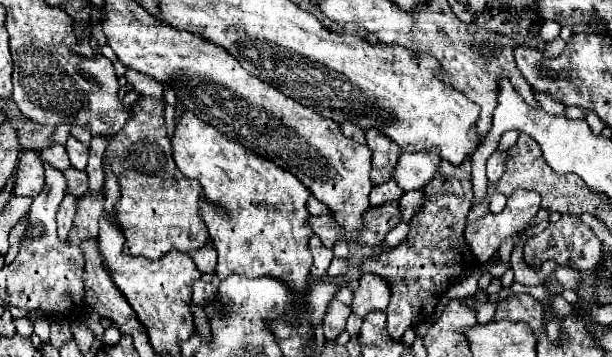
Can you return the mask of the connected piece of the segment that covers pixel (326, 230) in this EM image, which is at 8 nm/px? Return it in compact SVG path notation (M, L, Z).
M322 215L322 217L310 217L308 219L312 229L314 229L314 235L320 237L320 241L326 245L326 247L334 247L334 243L338 241L338 237L344 237L346 233L342 231L342 227L338 227L336 219L332 215Z

